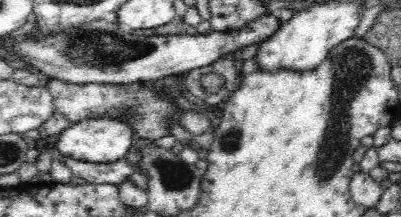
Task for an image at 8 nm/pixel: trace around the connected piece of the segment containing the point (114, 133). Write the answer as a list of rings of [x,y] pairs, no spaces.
[[[100,117],[81,120],[73,123],[59,134],[59,141],[55,144],[61,156],[69,156],[75,160],[89,163],[114,163],[125,158],[130,148],[135,144],[136,137],[132,125],[122,119]]]

